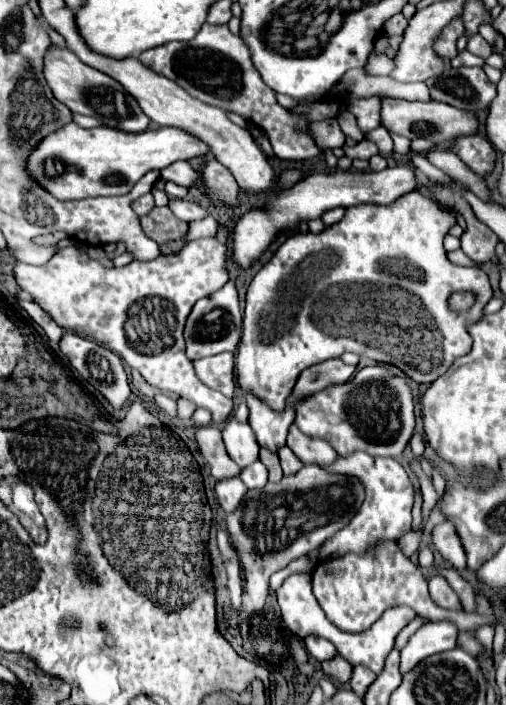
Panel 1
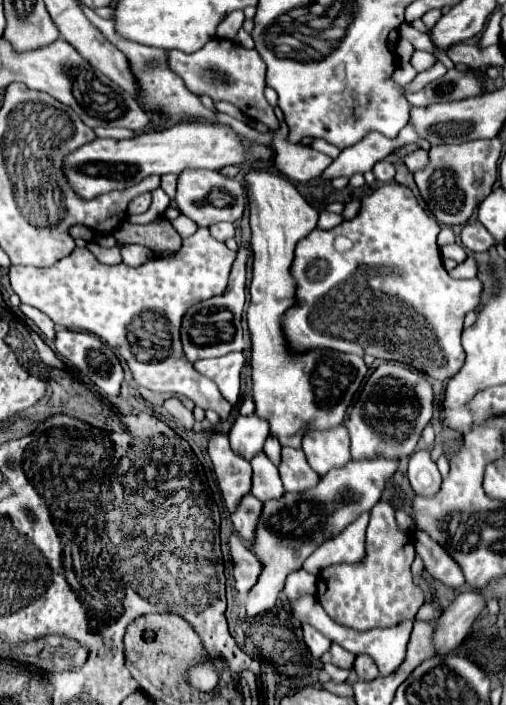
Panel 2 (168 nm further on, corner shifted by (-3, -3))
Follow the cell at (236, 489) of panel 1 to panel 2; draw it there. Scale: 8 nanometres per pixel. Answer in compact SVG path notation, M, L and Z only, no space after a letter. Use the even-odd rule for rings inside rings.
M247 493L247 497L243 497L243 501L239 501L239 505L235 507L235 513L231 513L235 531L247 541L253 539L261 507L263 507L263 503L257 497L253 497L251 493Z

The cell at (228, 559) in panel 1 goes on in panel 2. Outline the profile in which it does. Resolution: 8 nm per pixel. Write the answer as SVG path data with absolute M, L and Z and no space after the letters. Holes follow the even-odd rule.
M235 533L229 537L229 547L231 547L231 559L233 559L235 589L237 593L245 595L257 583L257 577L261 573L261 563L255 557L255 553Z

